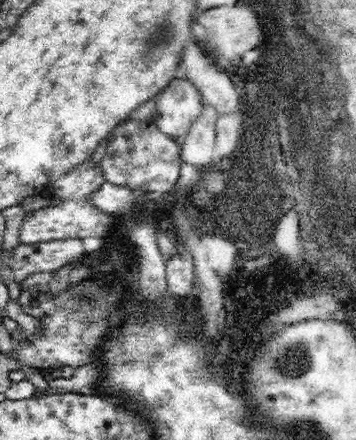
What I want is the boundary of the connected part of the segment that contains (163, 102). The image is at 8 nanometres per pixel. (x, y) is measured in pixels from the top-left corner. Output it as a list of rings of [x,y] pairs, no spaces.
[[[187,77],[173,78],[158,96],[154,121],[170,136],[184,136],[202,114],[203,97],[198,87]]]

